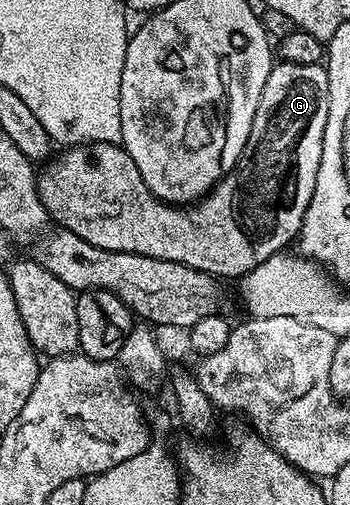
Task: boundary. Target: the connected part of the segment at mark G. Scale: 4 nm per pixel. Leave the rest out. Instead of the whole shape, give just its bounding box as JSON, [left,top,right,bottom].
[36,62,330,281]

